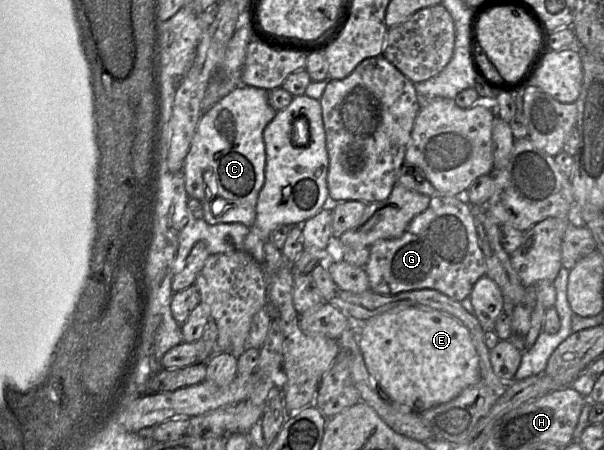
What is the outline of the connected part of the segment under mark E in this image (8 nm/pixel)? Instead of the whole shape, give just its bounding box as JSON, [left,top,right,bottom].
[357,307,479,413]

